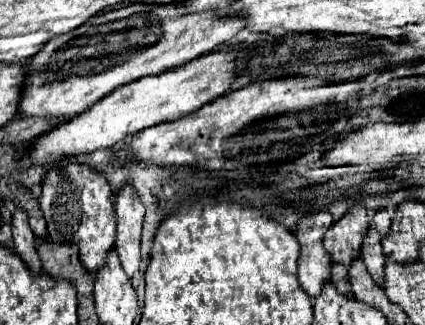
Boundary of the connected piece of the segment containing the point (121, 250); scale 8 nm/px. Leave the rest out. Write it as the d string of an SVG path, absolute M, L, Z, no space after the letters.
M125 187L115 197L115 213L117 213L115 253L127 273L129 279L135 277L141 263L141 227L145 207L141 205L133 187Z

